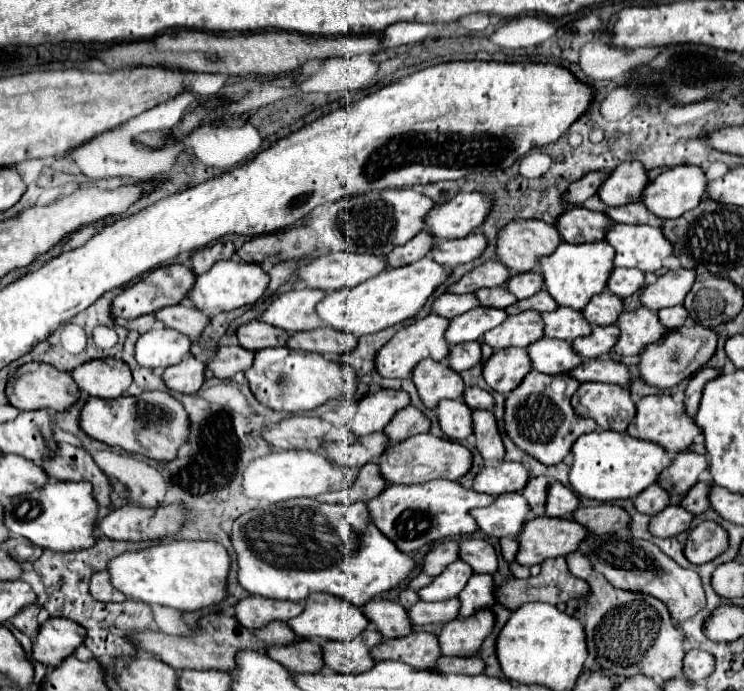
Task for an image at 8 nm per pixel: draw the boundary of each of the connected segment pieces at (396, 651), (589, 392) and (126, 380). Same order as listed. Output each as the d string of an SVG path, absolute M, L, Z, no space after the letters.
M417 631L397 639L383 639L371 649L373 661L395 659L403 661L415 669L433 669L433 661L441 655L437 635Z
M581 383L571 397L571 405L579 417L589 417L601 429L611 431L625 431L635 417L629 389L621 385Z
M93 359L71 371L79 391L89 397L115 399L131 385L131 371L121 359Z

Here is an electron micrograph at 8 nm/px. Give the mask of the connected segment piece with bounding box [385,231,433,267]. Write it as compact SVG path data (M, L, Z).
M419 231L411 241L395 247L393 253L387 253L385 263L387 267L403 267L403 265L415 263L425 255L429 255L431 247L433 247L433 237L429 237L429 233L425 231Z

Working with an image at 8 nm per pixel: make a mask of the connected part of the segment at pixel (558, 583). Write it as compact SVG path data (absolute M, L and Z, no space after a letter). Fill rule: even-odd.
M555 557L555 559L547 559L541 563L541 575L539 577L531 577L527 581L523 579L505 579L499 587L495 587L493 595L495 595L495 601L503 607L507 607L509 611L513 609L519 609L523 603L527 601L541 601L541 603L549 603L549 605L559 605L559 603L567 603L571 599L577 599L577 597L583 597L585 591L589 591L587 583L583 579L577 579L569 573L567 569L567 563L563 557Z

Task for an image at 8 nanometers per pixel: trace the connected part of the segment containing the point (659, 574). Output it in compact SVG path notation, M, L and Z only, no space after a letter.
M589 533L585 541L581 541L579 551L589 559L593 571L601 573L613 587L643 591L659 597L667 605L671 617L675 617L679 623L693 617L701 607L705 607L705 593L699 575L691 569L679 567L651 541L633 539L617 533L607 533L607 537L597 537Z

